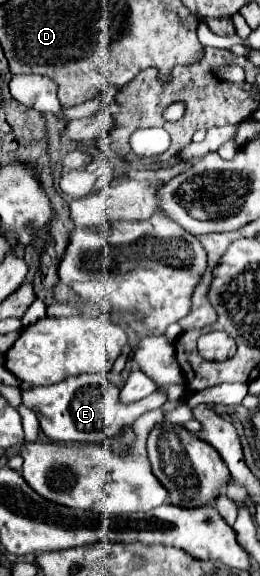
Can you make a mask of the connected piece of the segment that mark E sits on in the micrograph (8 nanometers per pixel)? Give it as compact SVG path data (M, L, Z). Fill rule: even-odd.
M76 375L52 387L32 387L22 391L22 403L38 415L44 435L54 443L106 443L114 439L120 429L132 425L144 411L162 407L166 401L168 395L160 387L146 399L124 405L118 399L118 387L102 375Z

